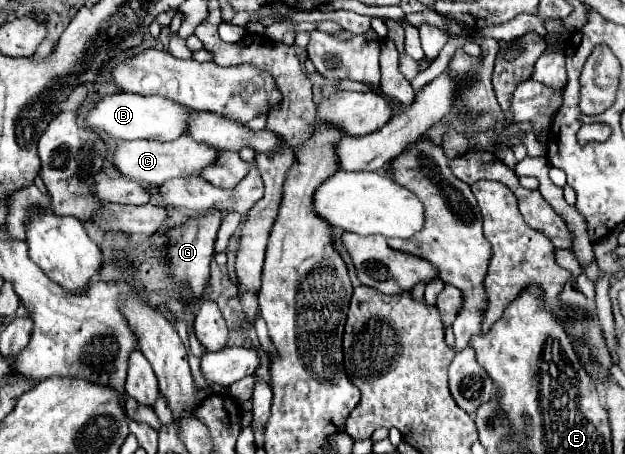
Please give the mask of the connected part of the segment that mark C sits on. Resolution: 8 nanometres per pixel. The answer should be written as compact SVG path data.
M182 135L176 141L160 143L160 141L120 141L114 149L114 167L118 173L130 181L160 185L166 179L196 175L202 167L214 163L216 149L206 143L196 143L188 135Z

